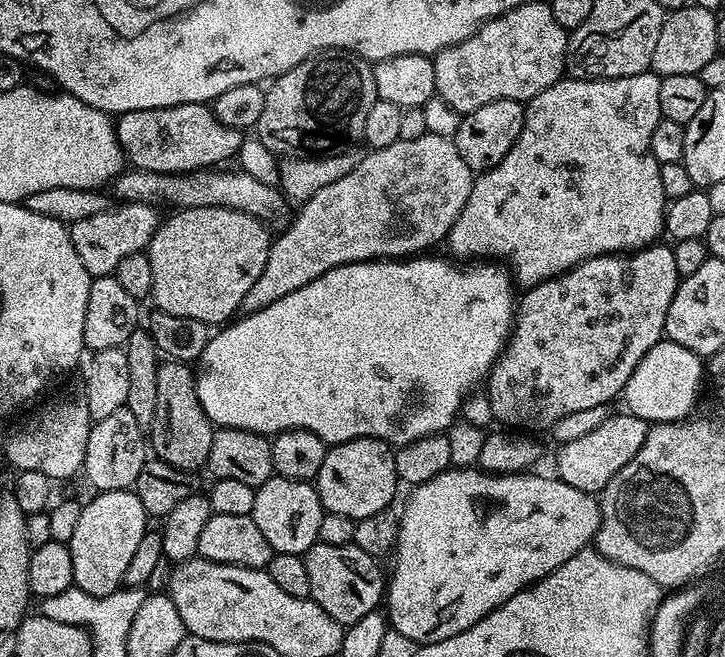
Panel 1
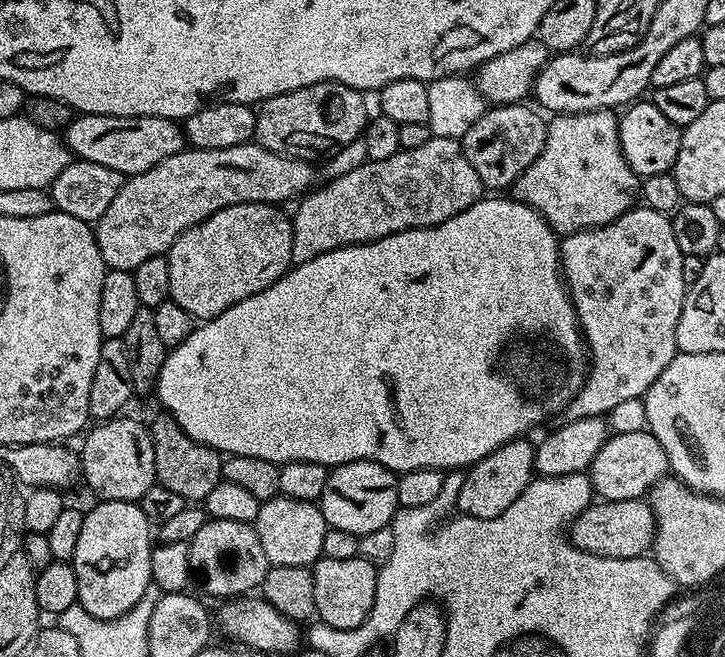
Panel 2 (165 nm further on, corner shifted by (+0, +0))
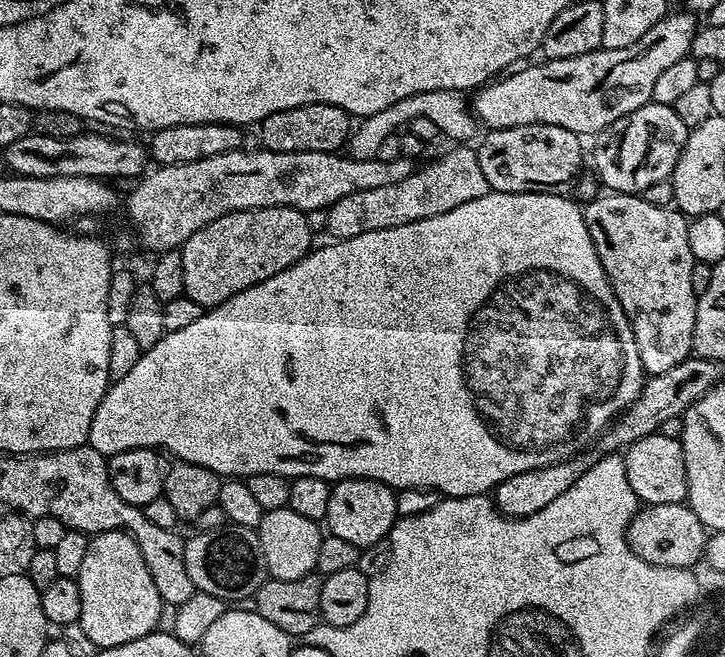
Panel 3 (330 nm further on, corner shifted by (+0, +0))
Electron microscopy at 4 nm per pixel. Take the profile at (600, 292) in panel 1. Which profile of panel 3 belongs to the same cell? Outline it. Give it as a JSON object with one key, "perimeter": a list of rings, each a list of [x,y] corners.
{"perimeter":[[[626,192],[597,194],[583,205],[582,211],[586,230],[590,230],[594,250],[602,262],[602,270],[622,310],[628,315],[632,339],[635,340],[640,355],[641,369],[657,376],[689,359],[693,355],[697,298],[694,285],[690,282],[690,270],[694,270],[697,262],[691,254],[687,238],[689,221],[684,213],[675,207],[650,206],[650,202],[646,202],[643,195]]]}

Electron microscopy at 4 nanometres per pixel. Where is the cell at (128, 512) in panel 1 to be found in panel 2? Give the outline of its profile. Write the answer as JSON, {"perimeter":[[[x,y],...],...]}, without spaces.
{"perimeter":[[[102,500],[93,505],[92,509],[84,512],[78,546],[74,549],[70,563],[78,578],[78,602],[84,607],[86,614],[94,614],[94,618],[113,620],[133,608],[138,598],[146,594],[146,586],[152,583],[154,528],[140,509],[139,503]]]}

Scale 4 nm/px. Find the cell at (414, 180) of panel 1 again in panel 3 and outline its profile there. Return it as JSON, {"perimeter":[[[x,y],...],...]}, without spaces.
{"perimeter":[[[452,146],[445,156],[423,164],[394,186],[358,190],[334,202],[326,212],[328,232],[332,235],[329,237],[333,241],[349,240],[358,238],[358,234],[390,230],[394,226],[406,226],[410,222],[434,218],[438,214],[446,214],[446,210],[454,210],[454,206],[462,206],[462,202],[474,202],[474,198],[482,198],[490,190],[486,174],[482,174],[482,166],[478,166],[475,147]]]}

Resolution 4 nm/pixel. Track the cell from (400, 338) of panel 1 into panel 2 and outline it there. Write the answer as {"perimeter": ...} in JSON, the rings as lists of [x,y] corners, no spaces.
{"perimeter":[[[488,199],[474,202],[474,206],[462,210],[462,214],[454,214],[454,218],[446,218],[439,226],[406,230],[374,242],[318,254],[318,258],[310,258],[310,262],[289,268],[285,276],[266,290],[230,306],[230,310],[213,320],[203,321],[186,342],[164,357],[154,389],[155,395],[160,395],[160,404],[164,407],[161,409],[173,416],[194,442],[228,456],[266,458],[266,462],[278,465],[295,460],[329,466],[373,460],[397,474],[419,468],[467,470],[504,443],[527,437],[527,432],[535,424],[542,423],[544,416],[567,409],[568,401],[575,398],[576,391],[584,384],[590,360],[578,327],[576,307],[572,305],[560,270],[557,233],[552,231],[547,220],[520,200]]]}

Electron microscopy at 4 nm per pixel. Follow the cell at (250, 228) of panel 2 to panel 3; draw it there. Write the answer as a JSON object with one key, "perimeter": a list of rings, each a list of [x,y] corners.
{"perimeter":[[[251,208],[241,212],[231,212],[190,234],[190,238],[179,249],[182,254],[182,274],[186,278],[184,295],[198,302],[204,309],[217,308],[222,302],[250,290],[250,286],[282,274],[294,262],[307,256],[313,247],[312,228],[308,225],[309,217],[296,208]]]}

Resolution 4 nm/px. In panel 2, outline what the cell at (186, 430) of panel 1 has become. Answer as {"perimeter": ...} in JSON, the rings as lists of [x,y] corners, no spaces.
{"perimeter":[[[160,414],[153,424],[150,424],[152,445],[154,446],[154,466],[158,483],[166,486],[166,490],[174,490],[174,494],[182,494],[186,502],[202,502],[214,486],[222,479],[222,456],[210,446],[194,442],[178,426],[173,416]]]}

